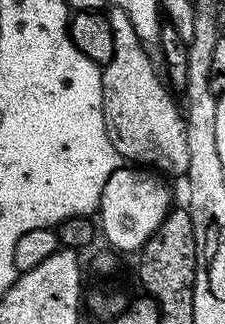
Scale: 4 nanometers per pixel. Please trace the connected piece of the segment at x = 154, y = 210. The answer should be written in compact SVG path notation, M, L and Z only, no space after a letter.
M118 166L110 174L107 178L107 186L103 186L99 209L99 217L101 216L99 232L102 237L105 235L110 249L118 253L140 253L143 245L157 233L157 227L163 223L165 215L171 211L169 188L164 182L166 183L160 175L141 166Z

